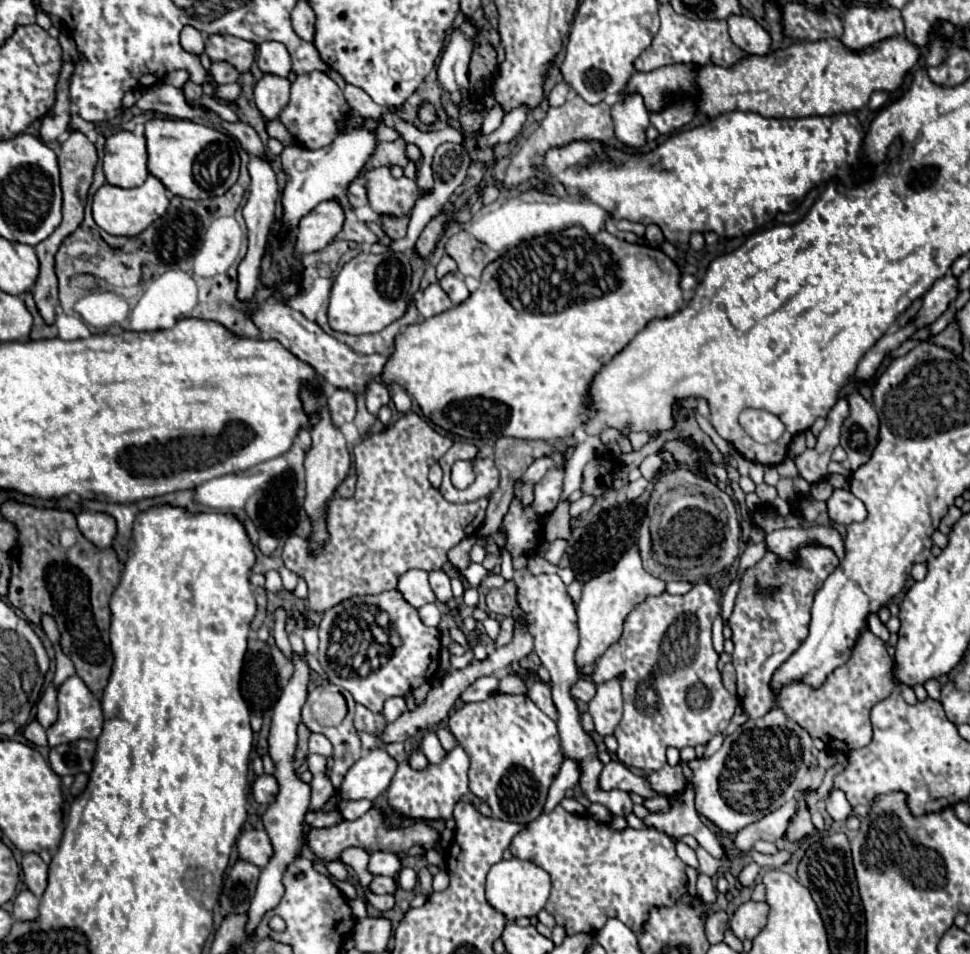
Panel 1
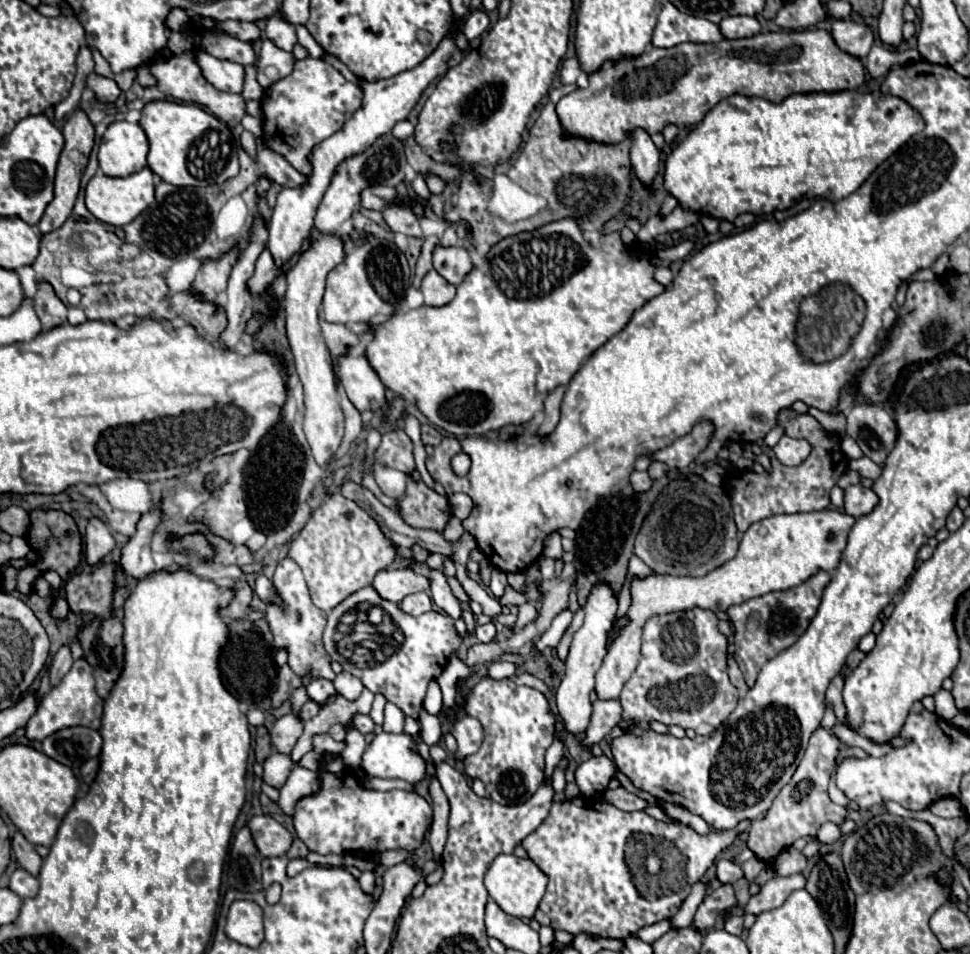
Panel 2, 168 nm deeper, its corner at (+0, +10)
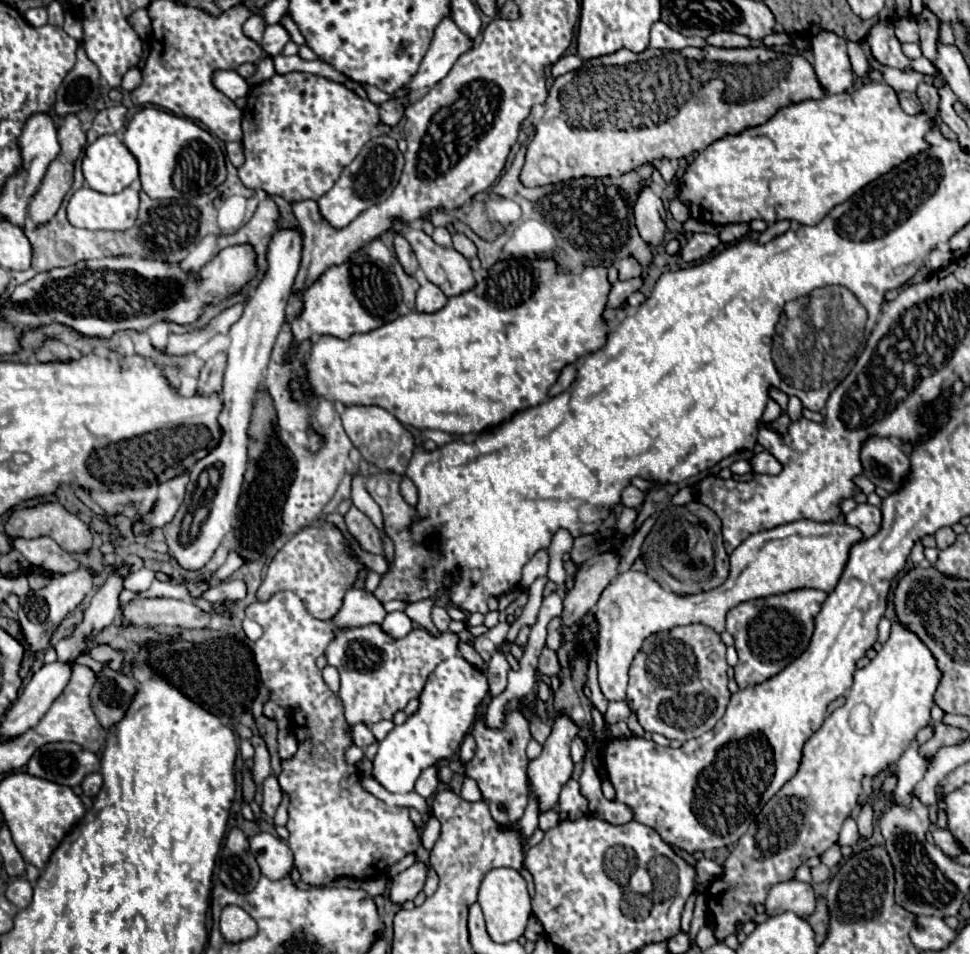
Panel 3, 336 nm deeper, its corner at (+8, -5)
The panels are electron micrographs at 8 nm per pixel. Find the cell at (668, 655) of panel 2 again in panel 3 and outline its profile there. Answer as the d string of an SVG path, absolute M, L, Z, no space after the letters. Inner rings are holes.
M689 624L677 626L669 632L657 632L643 642L641 650L637 652L631 664L627 700L637 712L639 724L647 732L659 732L671 740L687 742L705 734L725 714L725 706L731 696L727 688L727 668L729 664L725 660L725 644L713 628L705 624Z

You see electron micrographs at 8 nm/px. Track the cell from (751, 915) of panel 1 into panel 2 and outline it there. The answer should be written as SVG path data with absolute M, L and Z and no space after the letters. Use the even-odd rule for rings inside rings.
M789 875L789 877L775 877L767 881L757 895L751 895L747 905L743 907L745 913L759 915L763 911L771 911L777 905L783 905L785 897L789 897L791 891L803 889L805 887L805 877L803 875Z

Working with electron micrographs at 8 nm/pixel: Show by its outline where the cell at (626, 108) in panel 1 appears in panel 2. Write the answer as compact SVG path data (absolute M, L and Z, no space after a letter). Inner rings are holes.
M633 129L631 135L631 163L643 183L651 183L659 169L659 151L645 129Z

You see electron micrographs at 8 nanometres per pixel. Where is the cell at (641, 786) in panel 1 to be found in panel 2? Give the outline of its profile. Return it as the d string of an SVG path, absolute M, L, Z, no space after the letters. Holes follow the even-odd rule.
M601 755L581 763L575 771L575 781L585 797L597 797L607 789L609 781L615 779L615 773L617 773L615 761Z

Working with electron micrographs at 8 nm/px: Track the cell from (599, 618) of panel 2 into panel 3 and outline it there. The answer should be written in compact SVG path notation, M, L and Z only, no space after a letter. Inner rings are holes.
M559 716L553 724L553 732L551 736L547 738L545 746L543 746L543 752L539 758L531 760L529 766L527 766L527 776L529 776L529 788L531 788L531 796L539 802L539 814L547 812L547 810L553 810L557 806L557 800L559 800L559 792L563 788L563 784L571 778L571 772L573 772L573 760L571 760L571 754L569 754L569 746L571 746L571 740L577 736L577 726L567 718L567 716Z

